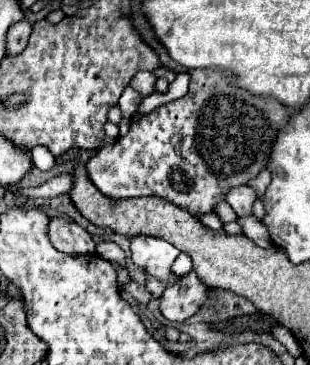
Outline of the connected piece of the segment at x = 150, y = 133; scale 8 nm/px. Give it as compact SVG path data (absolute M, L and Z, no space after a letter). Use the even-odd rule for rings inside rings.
M210 67L210 69L194 69L190 71L190 89L188 93L182 97L182 99L176 99L172 103L166 103L166 105L160 105L156 107L154 111L150 111L148 115L140 115L138 121L130 127L130 131L124 135L124 137L118 137L106 145L100 147L100 151L88 161L88 177L90 181L108 197L112 199L128 199L128 197L162 197L166 199L168 203L188 211L188 213L210 213L214 209L214 205L218 201L224 199L224 191L236 187L236 185L246 185L252 177L258 175L260 169L266 167L268 163L268 157L270 157L270 147L272 147L272 139L274 139L274 133L280 131L280 127L288 121L288 109L278 103L276 99L272 97L258 97L258 95L252 95L248 93L246 89L238 87L234 83L234 77L230 71L224 71L224 69L218 69L218 67Z

